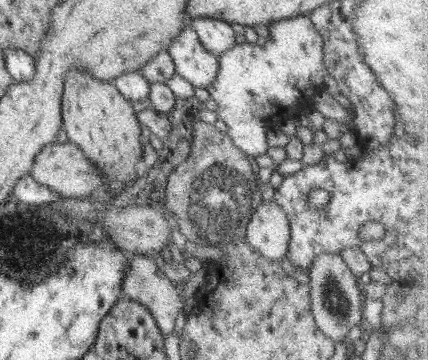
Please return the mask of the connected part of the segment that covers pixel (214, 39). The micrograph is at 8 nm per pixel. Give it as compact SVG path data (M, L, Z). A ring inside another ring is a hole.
M195 18L190 26L200 44L215 57L221 57L236 44L236 33L230 24L213 18Z

